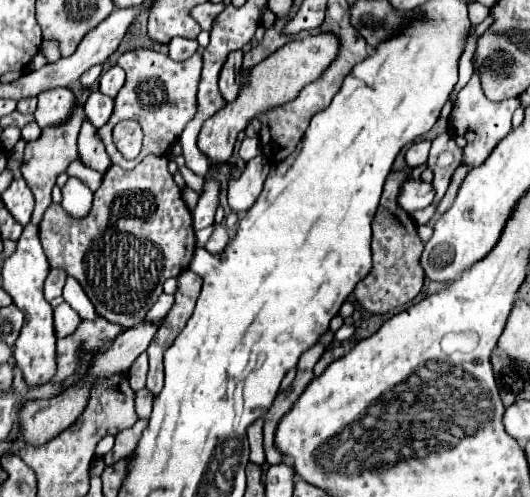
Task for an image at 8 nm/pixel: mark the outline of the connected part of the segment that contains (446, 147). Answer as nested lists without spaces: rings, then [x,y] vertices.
[[[445,132],[433,140],[427,168],[433,172],[433,186],[437,192],[435,202],[439,202],[443,198],[443,194],[451,182],[451,176],[457,170],[457,166],[461,164],[461,160],[463,160],[463,152],[455,144],[453,134]]]

